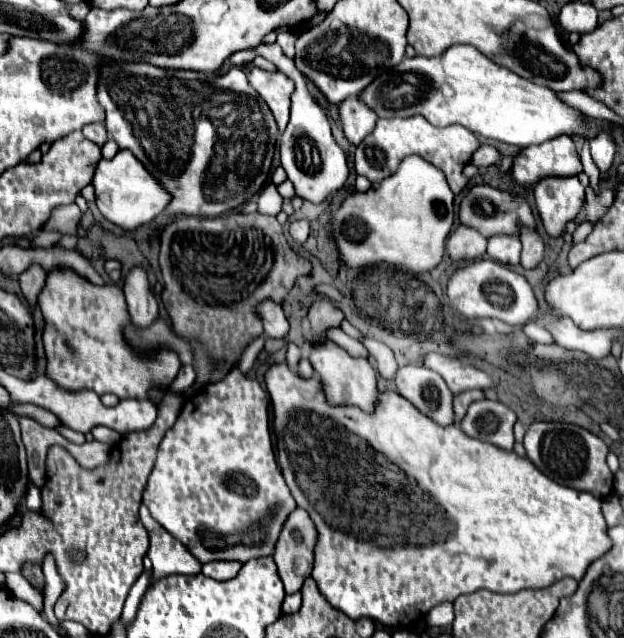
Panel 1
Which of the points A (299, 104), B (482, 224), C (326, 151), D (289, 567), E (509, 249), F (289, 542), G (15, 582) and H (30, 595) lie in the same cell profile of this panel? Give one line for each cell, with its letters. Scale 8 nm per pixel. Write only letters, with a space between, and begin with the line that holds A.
A C
B
D F
E
G H

